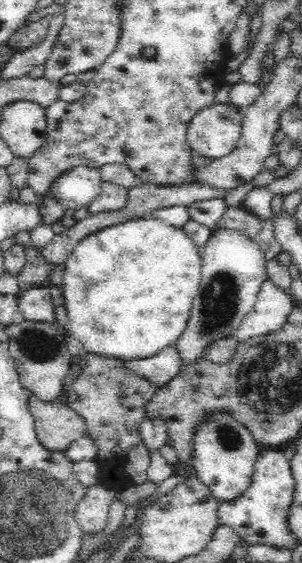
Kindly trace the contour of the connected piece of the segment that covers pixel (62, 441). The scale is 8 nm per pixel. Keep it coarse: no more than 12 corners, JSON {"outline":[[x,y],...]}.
{"outline":[[32,395],[36,438],[65,452],[87,436],[84,420],[61,401]]}

